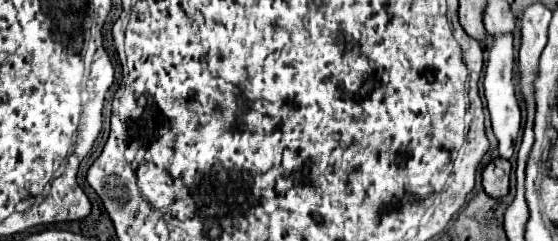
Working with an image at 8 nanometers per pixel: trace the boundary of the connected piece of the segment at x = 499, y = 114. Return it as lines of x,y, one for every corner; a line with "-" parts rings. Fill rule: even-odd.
499,34
493,36
493,44
489,48
489,58
485,66
485,98
487,98
487,108
491,114
491,126
493,132
499,140
499,156
501,158
511,158
515,140
519,136
521,128
521,110
519,102
515,98
515,86
513,86
513,36
511,34

